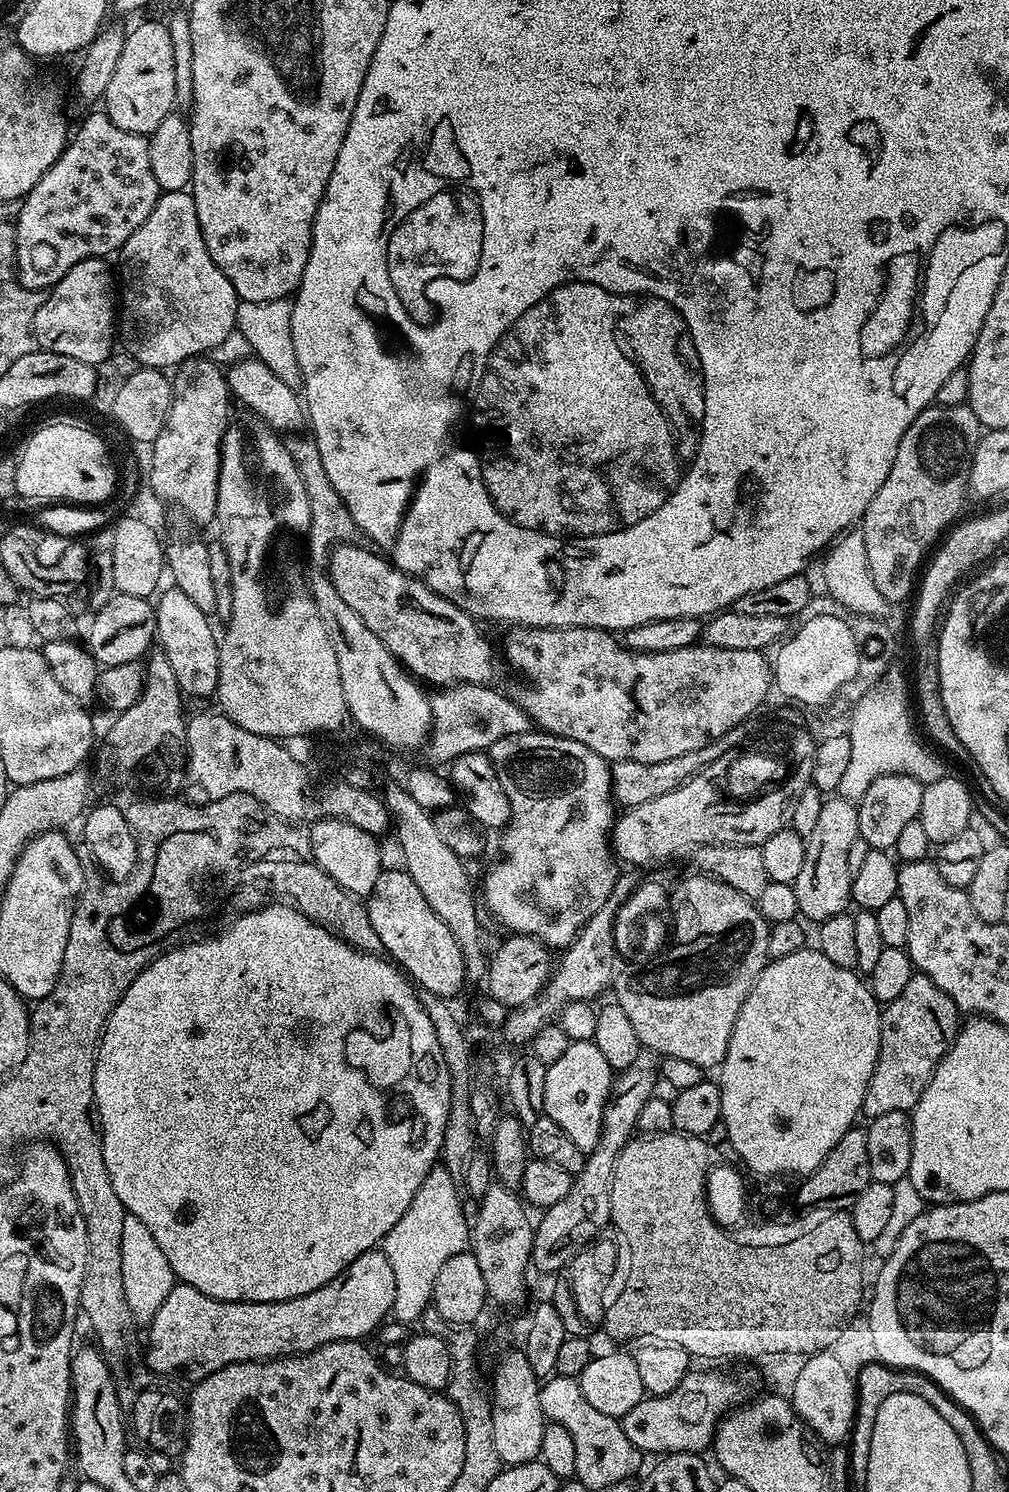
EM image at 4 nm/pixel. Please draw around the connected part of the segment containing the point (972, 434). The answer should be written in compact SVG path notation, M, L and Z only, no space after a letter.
M936 404L926 407L918 414L918 418L914 418L914 422L910 422L906 434L902 434L894 466L890 466L886 482L878 486L878 494L870 498L870 506L866 506L864 518L858 525L858 531L863 534L866 542L866 558L870 562L870 574L882 598L896 602L913 595L918 573L930 549L945 535L946 529L957 519L955 516L959 514L960 507L964 504L964 496L966 497L968 492L968 471L972 465L972 451L975 450L981 435L982 425L978 422L974 410L967 404L958 406Z

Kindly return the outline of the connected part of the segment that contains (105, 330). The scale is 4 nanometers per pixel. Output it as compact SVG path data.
M104 258L83 260L52 285L45 295L49 296L39 301L34 314L32 335L37 345L93 366L100 366L111 354L112 336L114 340L114 272L108 269L108 263Z

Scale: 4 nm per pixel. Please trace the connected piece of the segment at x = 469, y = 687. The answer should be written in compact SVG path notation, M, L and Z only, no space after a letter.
M454 684L441 687L431 693L432 702L432 731L427 741L428 756L437 765L447 765L456 760L462 754L470 752L483 752L491 749L494 742L498 742L503 736L513 736L523 732L533 731L534 725L531 716L520 707L515 699L510 700L500 692L495 692L495 687L487 684Z

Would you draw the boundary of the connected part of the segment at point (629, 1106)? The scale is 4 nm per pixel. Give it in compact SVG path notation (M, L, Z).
M633 1066L621 1071L612 1081L612 1093L602 1114L602 1134L598 1138L598 1146L587 1153L584 1165L577 1176L573 1176L570 1194L562 1198L562 1202L554 1202L554 1206L543 1209L540 1222L535 1225L531 1263L540 1272L559 1273L587 1248L597 1236L609 1227L612 1219L610 1210L610 1190L614 1182L614 1166L620 1157L620 1151L628 1145L637 1131L636 1123L642 1106L657 1091L658 1080L641 1066Z

